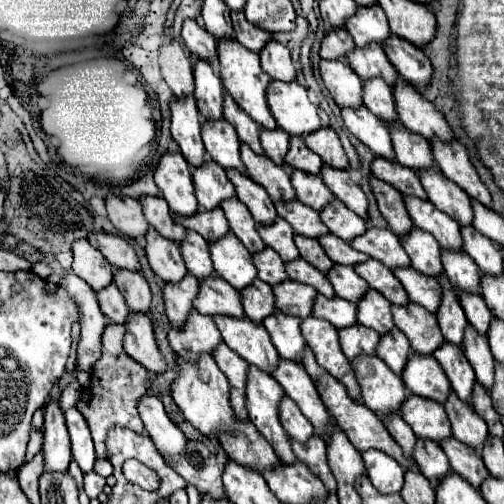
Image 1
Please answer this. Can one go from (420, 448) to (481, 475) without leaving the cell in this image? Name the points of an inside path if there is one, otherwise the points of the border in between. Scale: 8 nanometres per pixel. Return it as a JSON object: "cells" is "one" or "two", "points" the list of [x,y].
{"cells":"two","points":[[440,444],[440,446],[443,448],[443,451],[445,452],[445,455],[447,455],[449,463],[451,464],[452,472]]}

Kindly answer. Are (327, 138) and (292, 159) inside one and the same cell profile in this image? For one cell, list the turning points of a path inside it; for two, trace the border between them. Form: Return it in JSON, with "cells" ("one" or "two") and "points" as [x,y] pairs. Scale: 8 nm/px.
{"cells":"two","points":[[304,138],[307,147],[311,149],[311,151],[317,153],[317,155],[319,155],[319,157],[321,157],[321,159],[323,160],[324,164]]}

